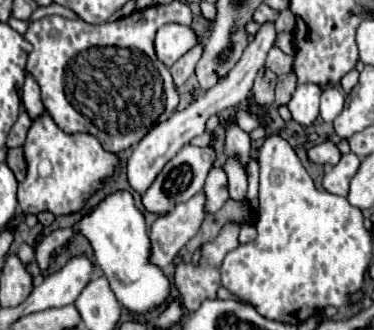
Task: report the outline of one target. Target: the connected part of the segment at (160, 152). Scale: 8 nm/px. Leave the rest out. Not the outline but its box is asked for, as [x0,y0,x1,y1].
[126,23,276,193]

